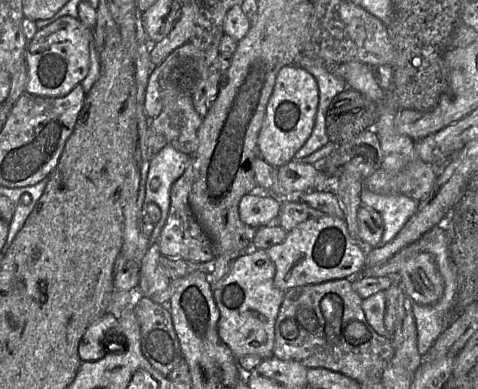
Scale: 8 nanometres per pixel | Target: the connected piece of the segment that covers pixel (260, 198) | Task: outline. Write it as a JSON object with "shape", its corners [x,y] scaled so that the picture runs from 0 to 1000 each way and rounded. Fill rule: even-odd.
{"shape":[[[517,499],[500,524],[502,563],[536,599],[538,589],[563,584],[582,563],[590,514],[573,501]]]}

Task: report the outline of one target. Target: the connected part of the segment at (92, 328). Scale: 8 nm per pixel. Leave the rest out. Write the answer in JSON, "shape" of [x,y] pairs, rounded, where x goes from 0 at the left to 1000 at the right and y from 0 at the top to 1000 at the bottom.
{"shape":[[[224,805],[197,825],[180,848],[163,895],[172,931],[203,928],[215,920],[232,892],[232,871],[245,864],[249,812]]]}

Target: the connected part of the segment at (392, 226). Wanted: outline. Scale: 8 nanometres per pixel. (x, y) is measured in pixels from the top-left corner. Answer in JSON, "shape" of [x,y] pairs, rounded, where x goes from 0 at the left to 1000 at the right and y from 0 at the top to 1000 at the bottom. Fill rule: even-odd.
{"shape":[[[757,486],[753,517],[755,530],[780,537],[797,553],[803,594],[793,632],[818,620],[874,532],[874,517],[837,496],[799,501],[768,486]]]}

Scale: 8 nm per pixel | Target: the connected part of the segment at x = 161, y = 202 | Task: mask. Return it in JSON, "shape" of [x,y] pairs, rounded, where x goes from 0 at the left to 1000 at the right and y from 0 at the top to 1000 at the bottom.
{"shape":[[[349,370],[314,409],[305,468],[303,522],[320,519],[337,540],[337,560],[324,576],[314,607],[316,622],[331,617],[356,540],[356,491],[364,468],[383,447],[404,398],[397,401]]]}

